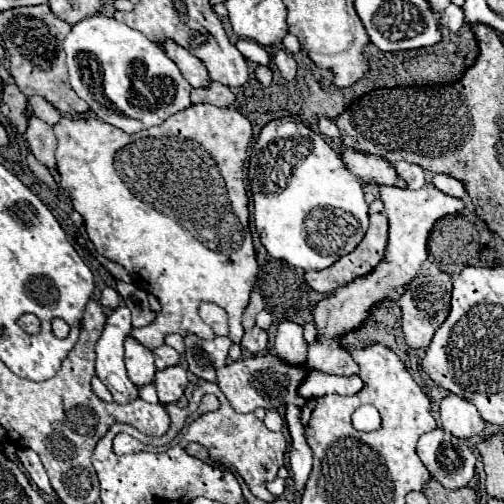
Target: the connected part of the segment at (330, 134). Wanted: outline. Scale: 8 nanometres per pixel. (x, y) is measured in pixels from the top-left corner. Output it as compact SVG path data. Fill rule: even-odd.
M321 118L321 120L319 120L319 132L321 132L323 136L327 136L327 138L339 138L339 128L337 128L335 122L329 120L329 118Z

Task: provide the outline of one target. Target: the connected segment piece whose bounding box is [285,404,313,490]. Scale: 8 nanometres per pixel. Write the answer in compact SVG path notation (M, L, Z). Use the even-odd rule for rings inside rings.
M295 404L285 406L285 422L289 426L291 434L291 454L289 454L289 470L293 474L297 490L305 488L305 482L309 478L311 466L313 466L313 452L305 440L305 428L299 420L301 410Z

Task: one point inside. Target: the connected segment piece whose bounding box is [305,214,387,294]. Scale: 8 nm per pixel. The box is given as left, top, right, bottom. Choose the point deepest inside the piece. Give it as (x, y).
(371, 251)

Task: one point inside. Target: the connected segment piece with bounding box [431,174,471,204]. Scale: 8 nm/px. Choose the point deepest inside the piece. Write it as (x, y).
(448, 184)

